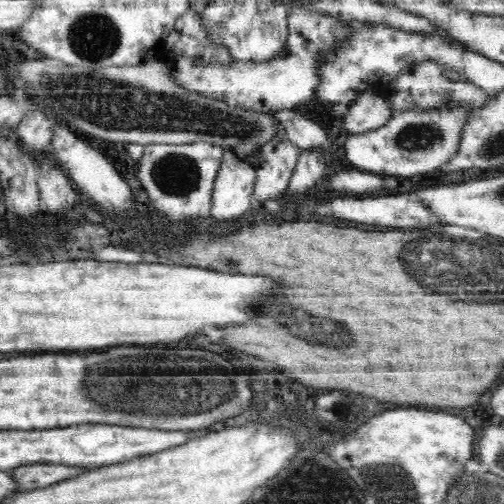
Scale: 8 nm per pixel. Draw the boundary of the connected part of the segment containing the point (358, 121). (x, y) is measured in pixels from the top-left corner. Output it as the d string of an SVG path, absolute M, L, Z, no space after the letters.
M367 91L366 95L348 106L342 133L349 136L378 130L388 122L388 118L392 118L392 114L392 105L388 99L379 96L377 91L375 94Z

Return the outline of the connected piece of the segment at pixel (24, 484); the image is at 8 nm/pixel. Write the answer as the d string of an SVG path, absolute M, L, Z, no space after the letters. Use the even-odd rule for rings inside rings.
M22 466L22 470L10 470L17 478L21 490L36 490L52 486L56 482L76 478L91 468L78 468L78 466Z

